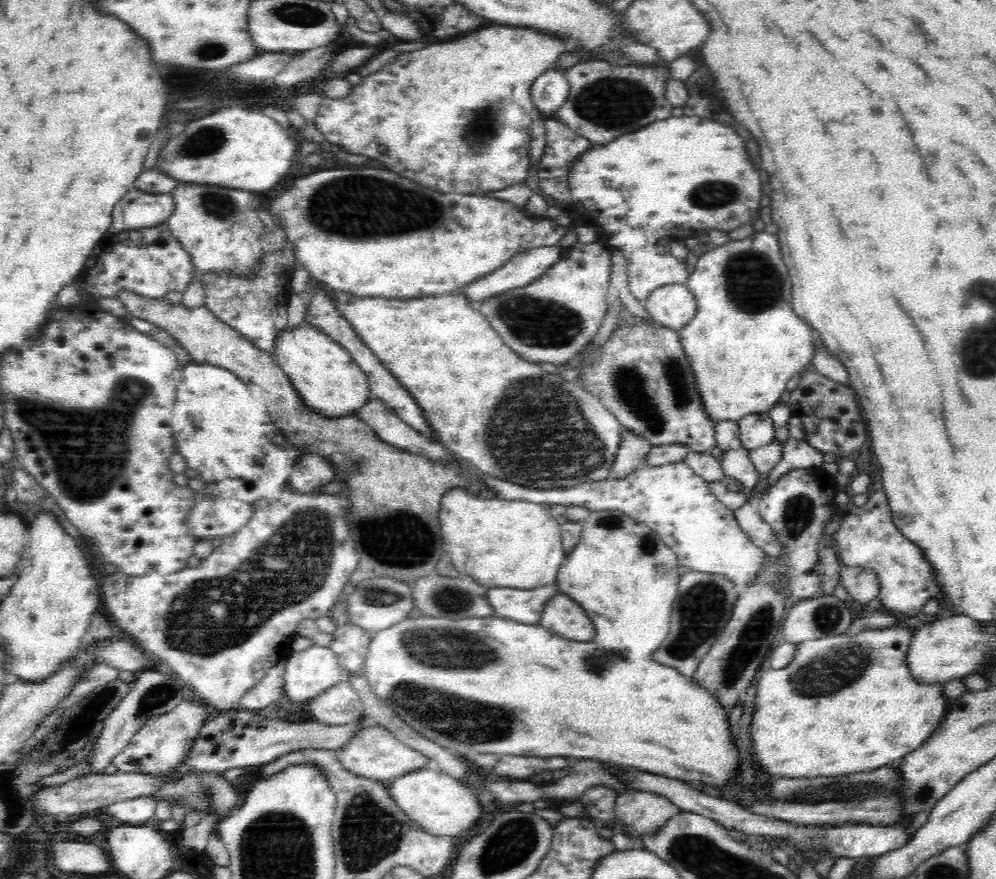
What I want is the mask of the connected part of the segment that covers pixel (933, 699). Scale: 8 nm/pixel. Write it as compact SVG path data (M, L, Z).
M884 628L884 630L862 630L859 634L850 637L844 635L832 635L820 637L819 639L806 640L796 643L796 656L788 666L772 669L762 673L758 681L755 696L755 710L750 730L752 730L752 762L766 772L768 776L782 776L782 778L812 778L812 776L836 776L836 774L852 774L862 770L872 770L884 764L890 764L898 758L906 756L908 752L914 752L944 720L949 702L942 692L942 683L924 684L916 682L906 664L906 653L908 645L912 640L913 632L904 628Z

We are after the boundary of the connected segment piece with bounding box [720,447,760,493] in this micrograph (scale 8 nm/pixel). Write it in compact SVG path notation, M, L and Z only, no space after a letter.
M744 447L723 451L720 458L725 476L739 480L748 493L759 482L760 474L750 460L748 449Z

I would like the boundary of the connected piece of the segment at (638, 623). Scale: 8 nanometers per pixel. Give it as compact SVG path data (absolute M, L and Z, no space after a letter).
M595 510L583 520L580 540L572 552L567 553L564 566L558 570L555 584L560 593L580 604L594 623L594 644L616 650L626 648L654 652L670 630L673 602L681 577L678 568L676 553L667 544L663 544L658 534L646 523L632 520L632 517L620 511Z

